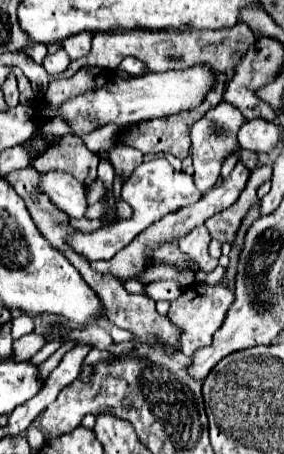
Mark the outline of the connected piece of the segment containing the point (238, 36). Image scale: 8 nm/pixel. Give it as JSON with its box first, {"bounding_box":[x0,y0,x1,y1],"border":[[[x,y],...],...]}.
{"bounding_box":[55,23,255,79],"border":[[[237,23],[233,29],[221,29],[221,31],[203,31],[203,29],[191,29],[185,33],[97,33],[91,41],[89,55],[75,59],[69,63],[67,71],[61,75],[55,75],[55,79],[71,77],[83,67],[99,67],[99,69],[115,69],[125,57],[137,57],[147,65],[151,73],[165,73],[165,71],[185,71],[195,65],[205,65],[213,69],[213,73],[227,73],[227,77],[233,77],[233,69],[245,49],[255,41],[253,31],[245,23]]]}

